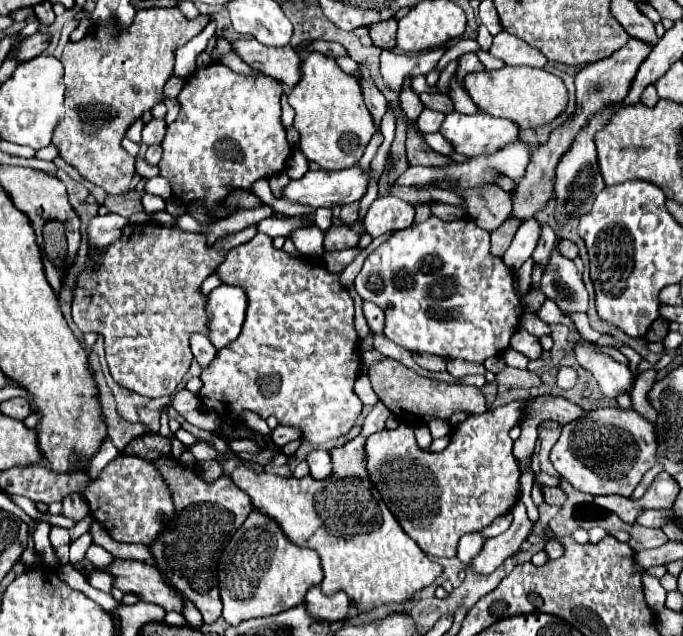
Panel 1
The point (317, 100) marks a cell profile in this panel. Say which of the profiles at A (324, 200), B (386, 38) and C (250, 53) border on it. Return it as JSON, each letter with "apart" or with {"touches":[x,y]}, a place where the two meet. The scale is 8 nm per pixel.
{"A":{"touches":[340,169]},"B":"apart","C":{"touches":[301,74]}}

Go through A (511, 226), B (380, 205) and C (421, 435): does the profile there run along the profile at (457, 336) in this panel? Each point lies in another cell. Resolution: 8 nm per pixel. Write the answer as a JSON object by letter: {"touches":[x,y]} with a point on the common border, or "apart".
{"A":{"touches":[489,249]},"B":{"touches":[403,228]},"C":"apart"}

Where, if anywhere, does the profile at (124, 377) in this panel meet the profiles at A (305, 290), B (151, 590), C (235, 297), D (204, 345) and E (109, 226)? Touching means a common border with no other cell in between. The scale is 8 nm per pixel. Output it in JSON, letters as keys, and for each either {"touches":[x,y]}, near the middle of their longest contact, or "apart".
{"A":{"touches":[233,248]},"B":"apart","C":{"touches":[207,315]},"D":{"touches":[189,341]},"E":{"touches":[114,241]}}

